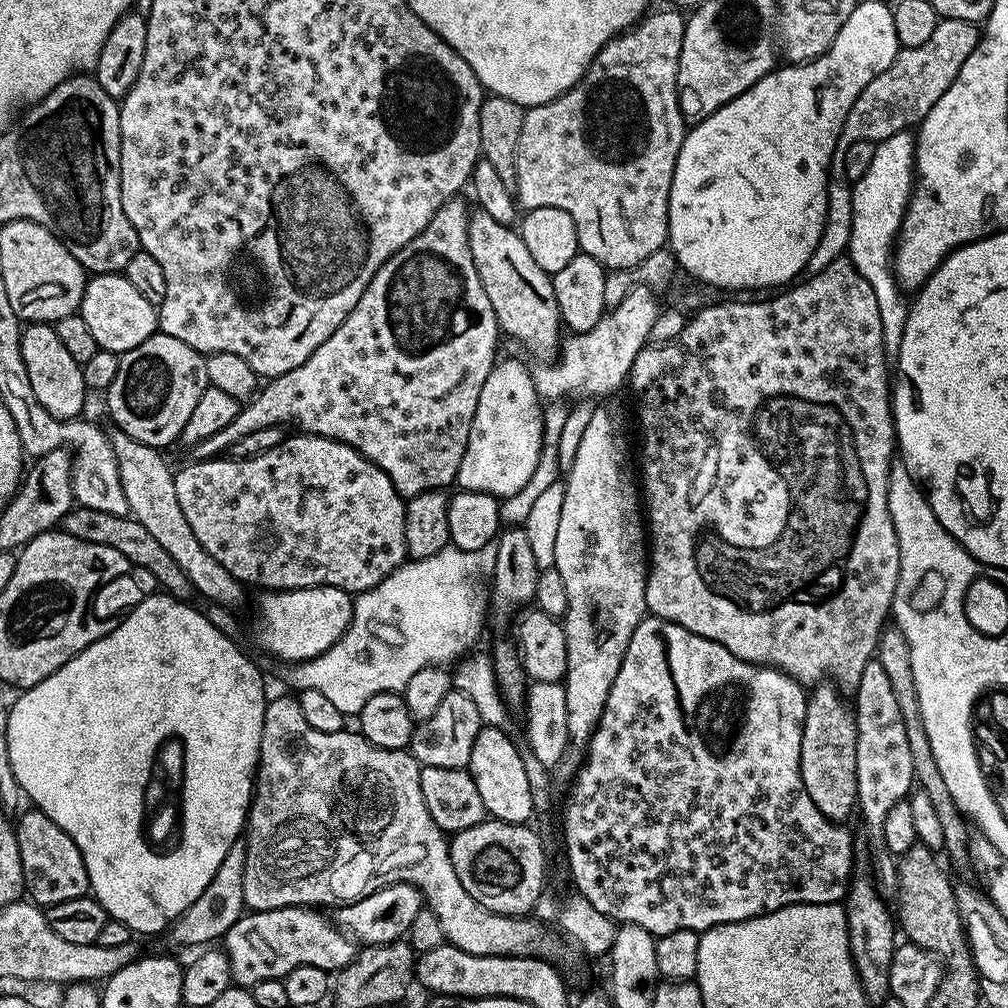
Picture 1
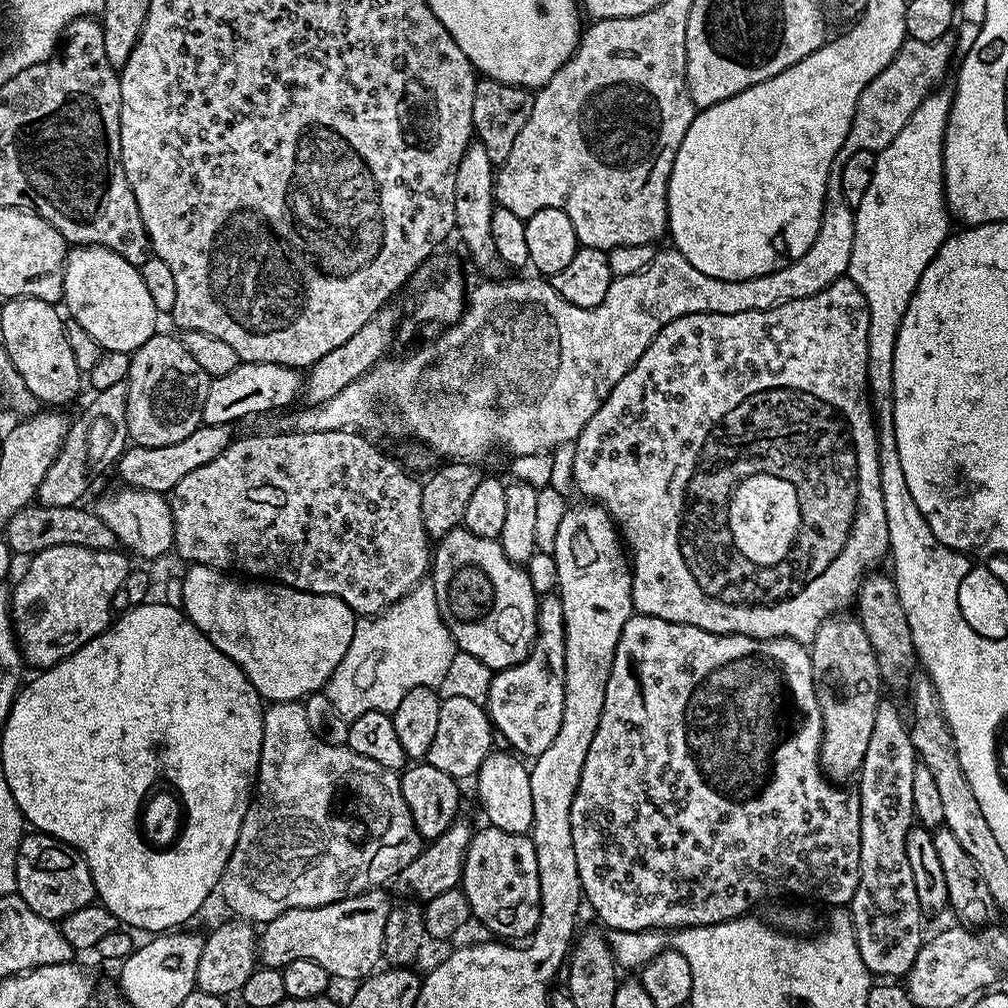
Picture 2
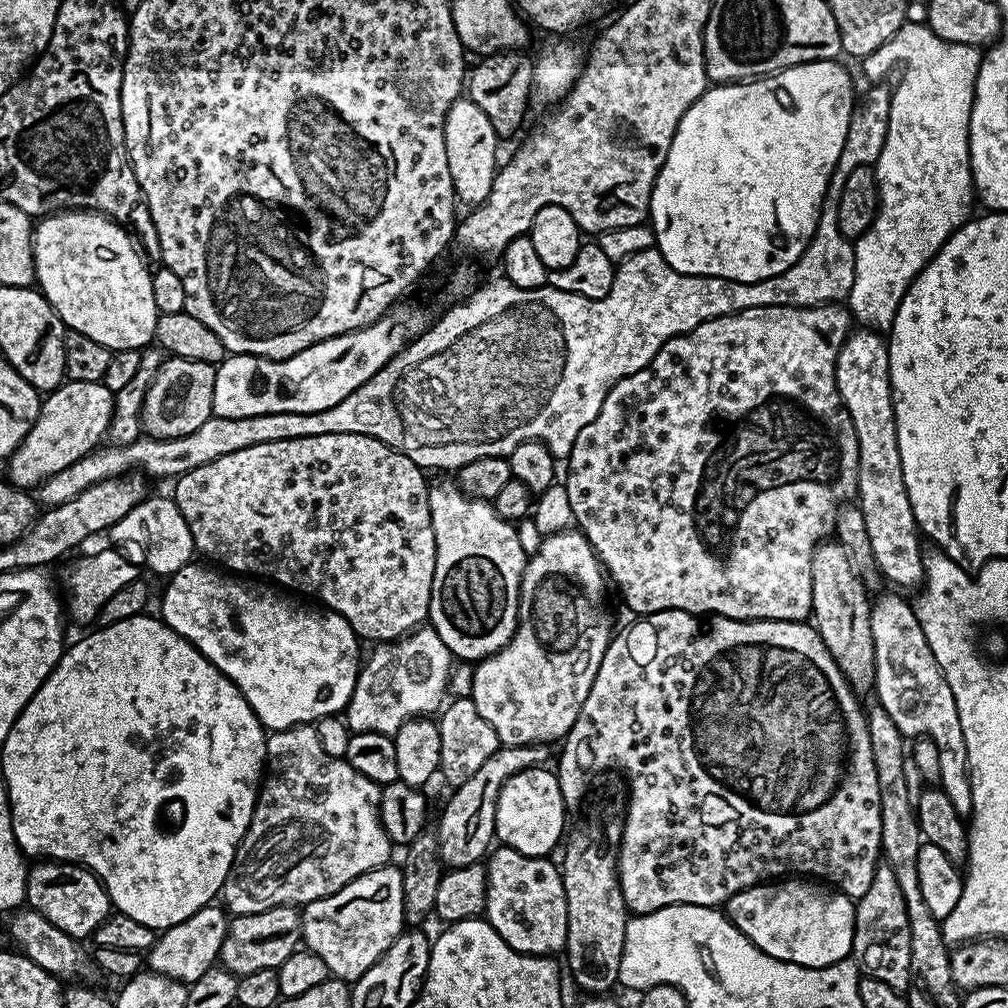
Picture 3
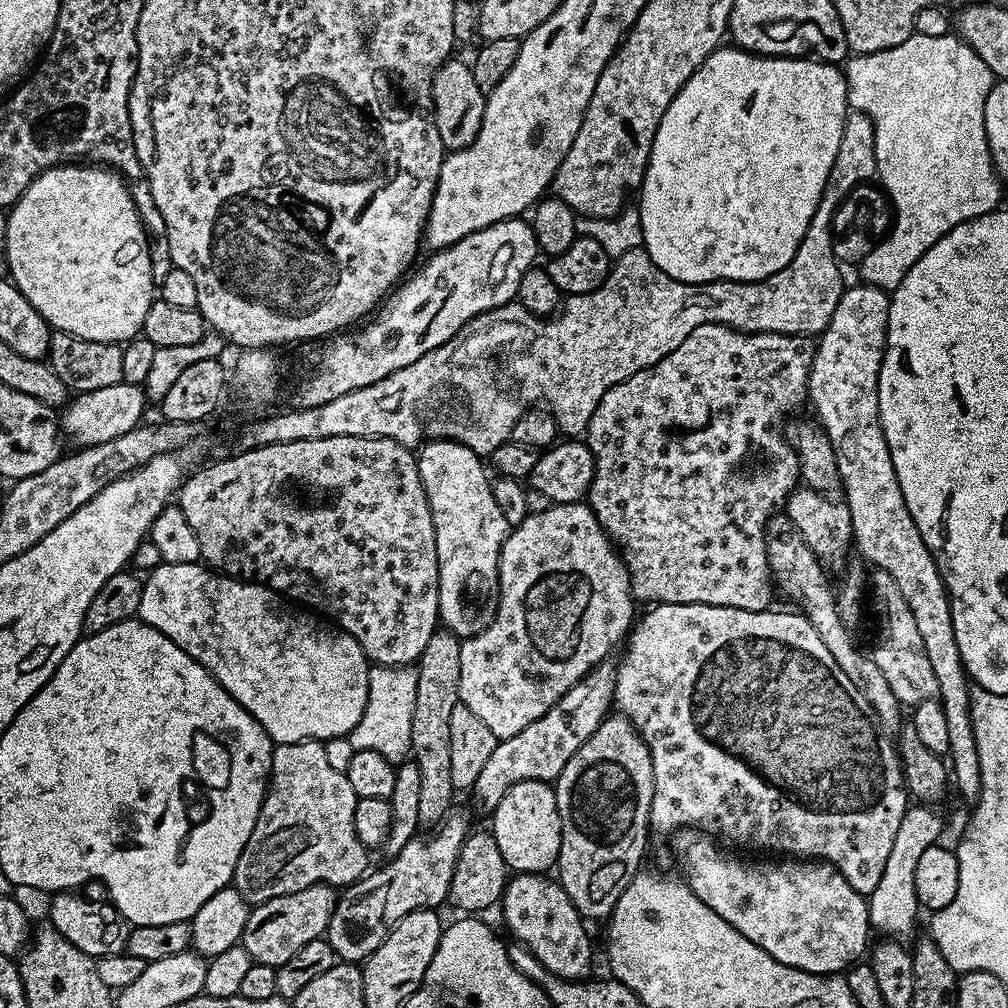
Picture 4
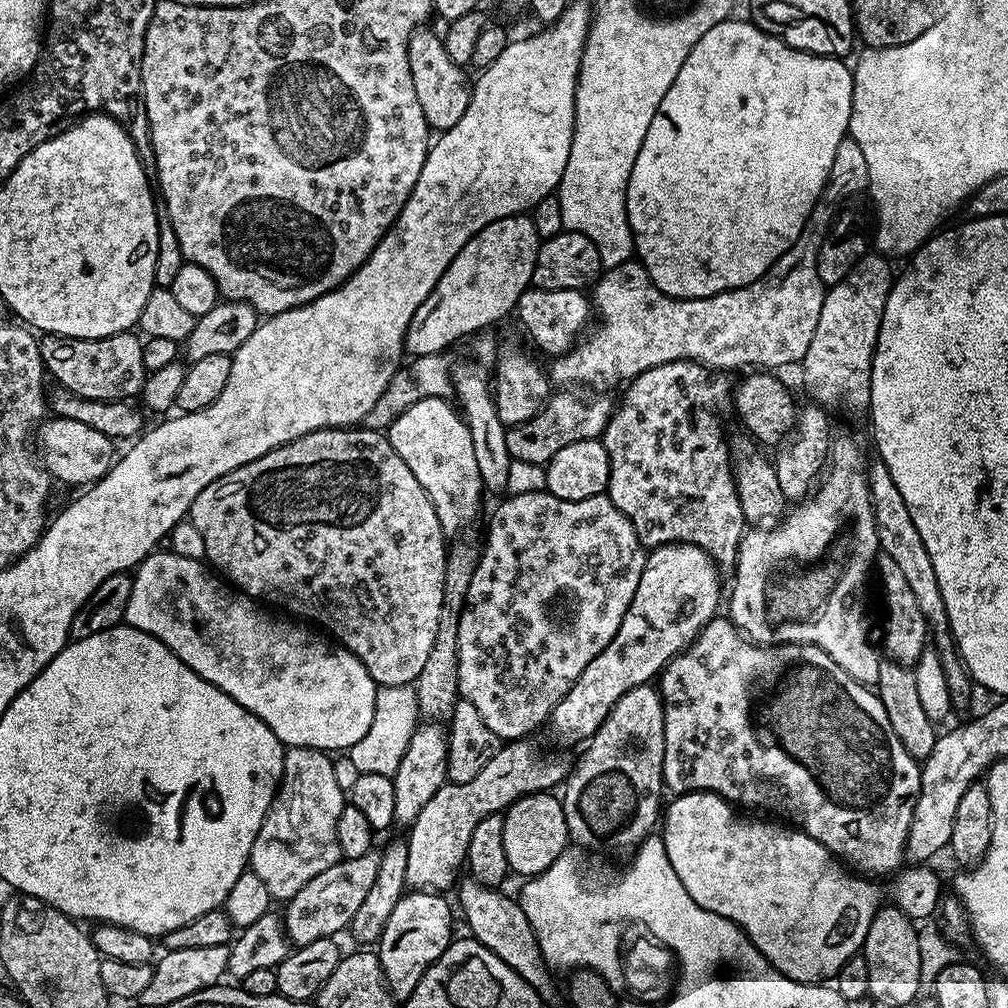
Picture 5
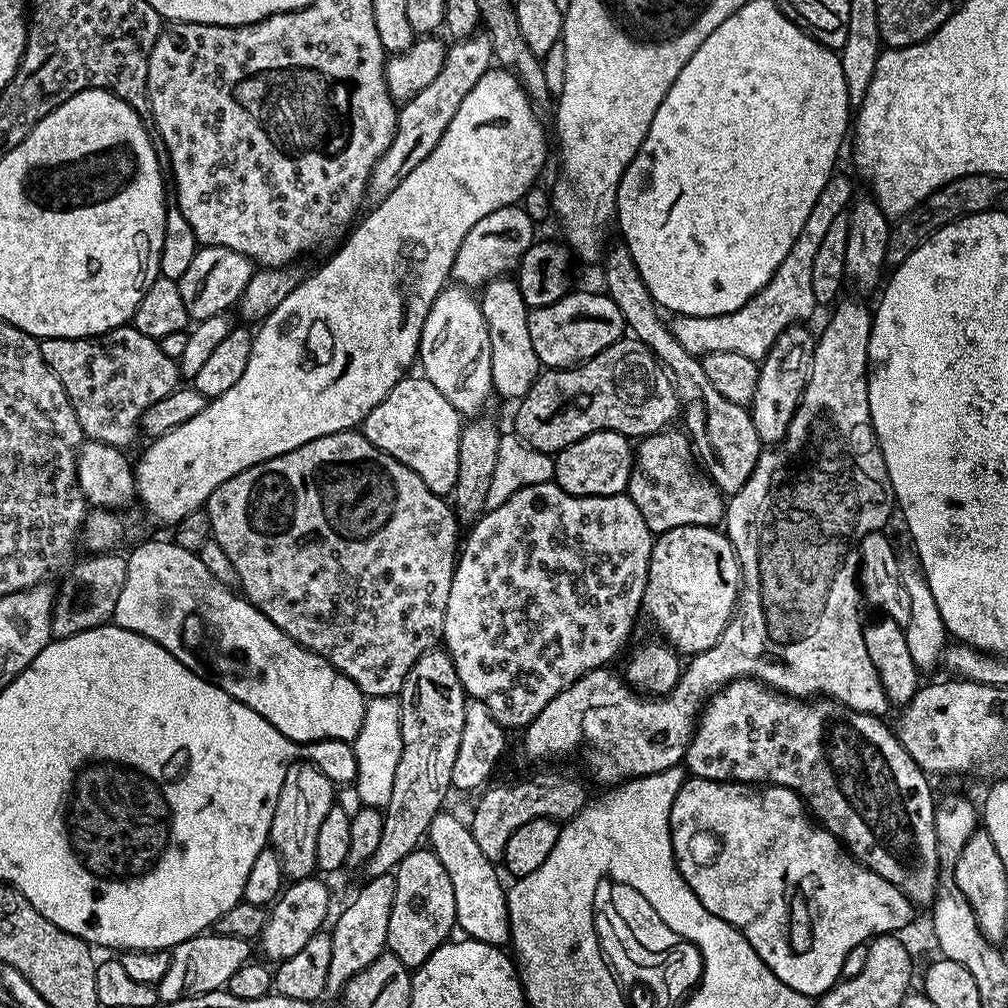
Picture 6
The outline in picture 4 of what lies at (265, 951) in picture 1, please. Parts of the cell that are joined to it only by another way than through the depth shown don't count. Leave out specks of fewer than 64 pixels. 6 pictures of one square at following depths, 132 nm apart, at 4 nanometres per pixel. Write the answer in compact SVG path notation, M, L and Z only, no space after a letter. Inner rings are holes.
M453 810L445 816L440 825L431 833L429 840L413 838L398 850L398 854L391 857L385 868L369 871L367 875L347 885L339 893L336 908L328 923L326 938L330 946L336 952L337 957L344 962L363 962L382 946L385 938L392 933L392 928L406 918L406 914L417 912L419 908L439 909L440 903L448 900L450 890L450 878L454 878L454 862L458 862L458 850L462 850L462 842L470 835L468 820L459 810Z

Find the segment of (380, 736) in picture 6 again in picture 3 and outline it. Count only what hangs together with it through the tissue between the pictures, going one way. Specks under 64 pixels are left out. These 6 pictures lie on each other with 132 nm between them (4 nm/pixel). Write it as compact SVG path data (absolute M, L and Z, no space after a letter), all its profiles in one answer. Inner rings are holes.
M421 626L409 632L407 636L377 643L373 648L376 649L369 656L367 653L360 677L354 686L354 694L346 709L346 723L351 733L377 732L395 737L397 730L408 720L432 714L432 711L435 713L445 703L444 691L448 688L448 675L452 672L454 657L446 642L442 642L442 638L438 638L438 634L430 626Z

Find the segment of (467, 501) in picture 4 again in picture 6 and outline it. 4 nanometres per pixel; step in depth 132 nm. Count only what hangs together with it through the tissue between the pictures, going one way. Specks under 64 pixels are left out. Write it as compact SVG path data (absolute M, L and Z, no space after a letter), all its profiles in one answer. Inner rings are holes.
M409 374L396 383L394 390L390 390L390 394L386 394L370 414L366 414L362 431L370 443L378 446L378 450L414 470L414 474L418 474L434 494L447 497L458 482L461 427L460 413L446 402L446 398L442 398L442 394L438 394L438 390L434 390L432 383L423 375Z

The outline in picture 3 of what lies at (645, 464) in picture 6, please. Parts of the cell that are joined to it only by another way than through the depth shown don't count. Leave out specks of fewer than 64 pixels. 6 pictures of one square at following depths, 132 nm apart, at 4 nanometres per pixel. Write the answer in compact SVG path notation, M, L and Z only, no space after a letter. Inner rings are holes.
M833 302L833 303L831 303L831 304L815 304L815 305L814 305L814 306L810 306L810 307L809 307L809 308L795 308L795 307L794 307L794 306L766 306L766 307L765 307L765 308L751 308L751 309L750 309L750 310L746 310L746 311L745 311L745 312L736 312L736 313L735 313L735 314L733 314L733 315L732 315L732 316L719 316L719 317L718 317L718 318L714 318L714 319L713 319L713 320L707 320L707 321L706 321L706 322L702 322L702 323L701 323L701 324L699 324L699 325L698 325L698 326L697 326L697 328L695 328L695 329L694 329L694 330L690 330L690 331L689 331L689 332L683 332L683 333L682 333L682 335L681 335L681 336L675 336L675 337L674 337L674 338L670 338L670 339L669 339L669 340L667 340L667 342L665 342L665 344L664 344L664 345L663 345L663 346L662 346L662 350L658 350L658 354L654 354L654 358L653 358L653 359L652 359L652 360L651 360L651 362L650 362L650 363L649 363L649 364L647 364L647 365L646 365L646 367L644 367L644 368L643 368L643 369L642 369L642 370L638 370L638 374L630 374L630 375L629 375L629 376L627 376L627 377L626 377L626 378L622 378L622 379L621 379L621 380L620 380L620 381L618 381L618 382L617 382L617 384L615 384L615 385L614 385L614 386L613 386L613 388L612 388L612 389L610 389L610 390L609 390L609 391L608 391L608 393L607 393L607 394L606 394L606 398L605 398L605 399L604 399L604 401L603 401L603 402L602 402L602 410L598 410L598 418L594 418L594 422L590 422L590 426L582 426L582 434L578 434L578 438L574 438L574 446L573 446L573 447L572 447L572 452L571 452L571 454L570 454L570 455L568 455L568 457L567 457L567 458L566 458L566 464L568 464L568 480L567 480L567 479L565 479L565 480L564 480L564 481L563 481L563 485L564 485L564 489L565 489L565 490L566 490L566 494L570 494L570 510L574 510L574 524L575 524L575 527L576 527L576 528L577 528L577 529L579 529L579 531L581 531L581 532L583 532L583 533L584 533L584 537L586 537L586 538L587 538L587 539L588 539L588 541L589 541L589 542L590 542L590 546L591 546L591 547L592 547L592 549L594 549L594 551L595 551L595 552L596 552L596 557L598 557L598 558L599 558L599 559L600 559L600 563L601 563L601 565L602 565L602 567L603 567L603 569L604 569L604 571L605 571L605 573L607 573L607 575L608 575L608 576L609 576L609 577L610 577L610 580L611 580L611 583L612 583L612 580L613 580L613 582L614 582L614 583L616 583L616 588L617 588L617 590L618 590L618 591L620 591L620 596L621 596L621 598L622 598L622 599L624 599L624 600L625 600L625 602L626 602L626 603L628 603L628 608L629 608L629 610L630 610L630 611L632 611L632 612L636 612L636 613L632 613L632 614L635 614L635 615L636 615L636 616L637 616L637 617L642 617L642 616L649 616L649 615L650 615L650 614L651 614L651 613L652 613L652 612L665 612L665 611L666 611L666 610L682 610L682 611L683 611L683 612L693 612L693 614L695 614L695 616L698 616L698 617L701 617L701 618L704 618L704 617L708 617L708 618L711 618L711 617L714 617L714 616L725 616L725 617L726 617L726 618L730 618L730 619L731 619L731 620L799 620L799 621L801 621L801 622L804 622L804 621L807 621L807 620L808 620L808 619L809 619L809 617L811 617L811 614L812 614L812 552L813 552L813 551L814 551L814 549L816 549L816 548L817 548L817 546L819 546L819 544L821 544L821 543L822 543L822 542L824 542L824 541L827 541L827 540L828 540L828 539L829 539L829 537L831 537L831 536L832 536L832 535L833 535L833 533L835 533L835 530L836 530L836 515L837 515L837 514L838 514L838 510L839 510L839 509L840 509L840 506L841 506L841 505L842 505L842 504L846 504L846 503L849 503L849 502L852 502L852 501L855 501L855 500L856 500L856 499L857 499L857 495L856 495L856 487L857 487L857 486L858 486L858 434L854 434L854 422L850 422L850 414L849 414L849 413L848 413L848 412L847 412L847 411L846 411L846 410L845 410L845 408L844 408L844 404L843 404L843 402L842 402L842 401L841 401L841 400L840 400L840 395L839 395L839 394L838 394L838 390L837 390L837 389L836 389L836 363L837 363L837 362L838 362L838 354L839 354L839 353L840 353L840 351L841 351L841 350L842 350L842 346L843 346L843 345L844 345L844 343L845 343L845 342L846 342L846 338L847 338L847 337L848 337L848 333L849 333L849 332L851 332L851 331L853 331L853 328L854 328L854 321L853 321L853 319L852 319L852 317L851 317L851 315L850 315L850 313L849 313L849 311L848 311L848 309L847 309L847 307L844 307L844 306L841 306L841 305L840 305L840 304L839 304L839 303L836 303L836 302Z

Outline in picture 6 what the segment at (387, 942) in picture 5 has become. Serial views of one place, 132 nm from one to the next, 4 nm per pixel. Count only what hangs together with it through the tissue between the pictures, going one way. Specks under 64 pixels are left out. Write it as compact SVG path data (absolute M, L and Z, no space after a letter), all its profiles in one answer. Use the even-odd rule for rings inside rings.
M421 846L415 852L406 854L402 862L394 870L396 889L394 890L394 906L390 910L390 926L388 927L387 951L394 953L410 970L423 966L426 958L434 954L449 939L451 930L457 925L454 910L454 885L450 883L450 874L446 874L446 866L438 862L438 858L427 847Z

